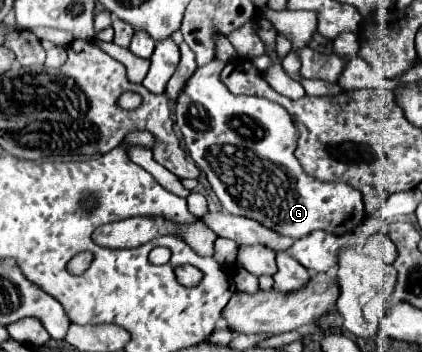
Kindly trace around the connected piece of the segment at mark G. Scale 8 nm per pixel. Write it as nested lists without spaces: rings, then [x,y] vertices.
[[[219,58],[199,66],[175,100],[175,122],[181,128],[185,148],[191,152],[199,170],[205,172],[213,192],[221,200],[221,206],[231,214],[253,218],[263,226],[269,226],[271,230],[295,240],[311,234],[313,230],[329,230],[331,234],[353,232],[353,228],[365,220],[361,192],[345,184],[313,182],[313,178],[301,170],[293,154],[297,148],[297,130],[287,110],[265,98],[231,94],[219,78],[223,68],[225,62]]]

